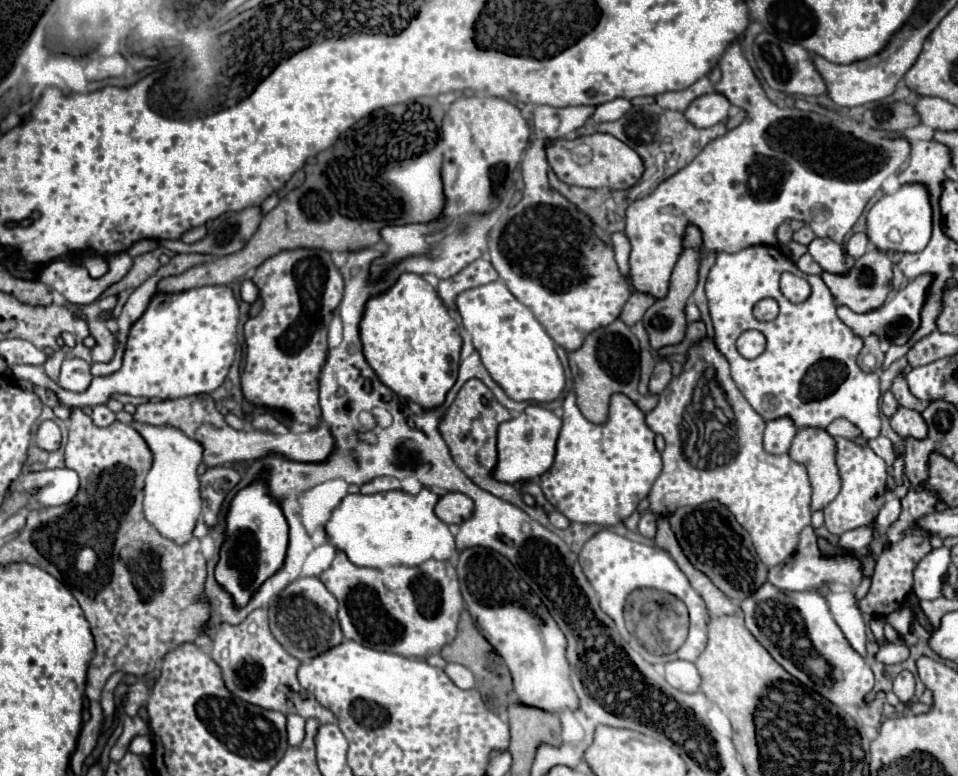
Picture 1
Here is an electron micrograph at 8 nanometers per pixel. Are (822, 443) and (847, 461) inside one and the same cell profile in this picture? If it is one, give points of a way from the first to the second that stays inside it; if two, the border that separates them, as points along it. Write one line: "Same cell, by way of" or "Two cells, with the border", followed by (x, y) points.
Two cells, with the border (823, 509), (838, 496), (841, 490), (840, 471), (836, 460), (837, 442), (835, 437)

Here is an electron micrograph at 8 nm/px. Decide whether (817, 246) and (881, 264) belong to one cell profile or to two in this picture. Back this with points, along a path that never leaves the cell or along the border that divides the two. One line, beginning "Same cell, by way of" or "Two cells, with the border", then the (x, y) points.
Two cells, with the border (823, 271), (831, 273), (847, 272), (854, 265), (855, 259)

